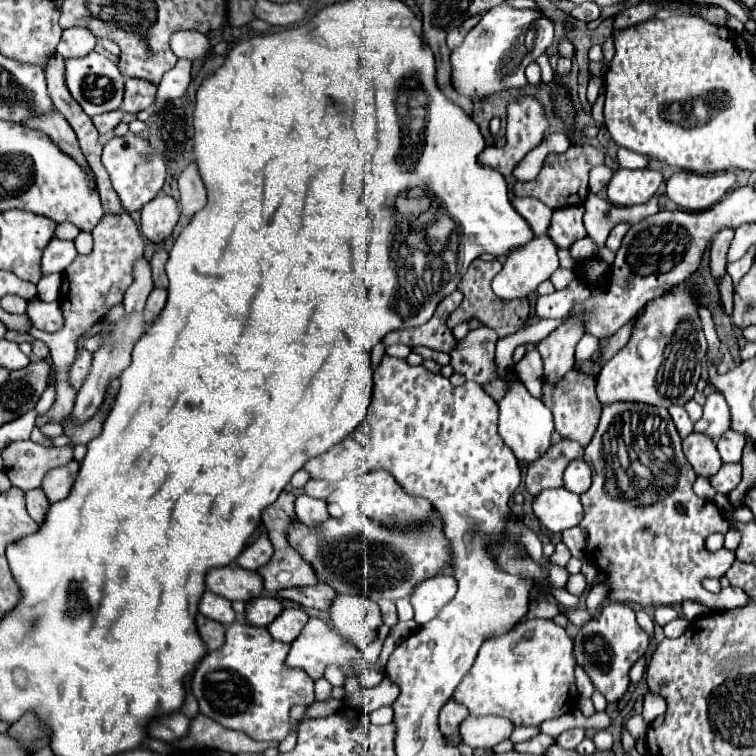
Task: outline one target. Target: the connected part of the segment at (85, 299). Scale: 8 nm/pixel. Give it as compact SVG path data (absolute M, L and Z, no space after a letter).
M125 212L123 214L103 214L101 222L91 230L91 236L95 242L91 254L77 256L73 260L73 264L63 274L63 284L61 284L61 292L59 292L59 304L61 304L61 312L65 318L63 328L53 334L41 331L35 326L31 326L29 329L29 334L33 338L43 340L49 346L51 360L53 360L51 366L53 366L53 376L55 376L55 384L53 384L55 386L55 402L45 414L37 416L37 420L35 420L37 428L41 428L49 422L63 424L63 420L71 414L77 392L69 384L69 370L75 360L77 338L81 334L85 334L87 330L91 330L95 324L99 324L113 306L123 302L123 294L133 280L133 276L131 276L133 260L137 260L137 256L143 256L143 238L139 234L139 228L133 222L133 218Z

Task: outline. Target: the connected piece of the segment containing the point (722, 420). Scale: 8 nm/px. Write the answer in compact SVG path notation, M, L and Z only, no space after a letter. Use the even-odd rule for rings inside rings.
M713 392L707 396L707 402L703 406L703 416L695 424L695 432L701 432L717 440L727 430L729 430L729 408L721 392Z

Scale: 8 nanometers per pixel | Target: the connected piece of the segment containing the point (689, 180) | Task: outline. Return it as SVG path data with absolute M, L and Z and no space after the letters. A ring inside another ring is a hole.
M679 170L667 182L667 196L683 210L699 212L717 204L733 184L733 172L695 174Z

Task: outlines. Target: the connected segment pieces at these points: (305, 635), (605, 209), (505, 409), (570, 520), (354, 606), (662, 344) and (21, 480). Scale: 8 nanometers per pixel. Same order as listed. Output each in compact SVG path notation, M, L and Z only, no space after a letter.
M309 618L309 622L305 624L305 628L297 636L297 640L291 644L289 656L285 658L285 666L287 668L299 668L299 670L307 672L313 680L323 678L327 666L339 666L345 676L357 676L359 682L361 682L359 684L361 688L377 686L379 680L381 680L381 676L377 672L367 668L367 662L365 662L363 654L357 648L353 648L353 644L345 642L327 622L323 622L319 618Z
M666 180L647 204L639 204L639 206L615 206L615 204L607 202L607 200L601 200L595 194L589 194L587 200L585 200L587 212L583 216L583 224L585 224L587 236L599 248L603 248L613 226L617 226L621 222L637 224L643 218L657 214L659 212L658 200L664 193L665 184Z
M515 374L507 376L505 382L507 382L507 392L499 400L499 434L501 434L503 442L513 450L517 460L529 464L529 462L537 460L537 456L547 452L551 434L553 434L553 416L541 400L533 398L527 392L523 382Z
M565 488L545 490L533 502L533 512L539 522L553 534L573 528L583 518L583 506L577 494Z
M335 596L329 614L333 628L359 650L377 640L383 624L377 602L363 596Z
M691 290L667 292L665 296L661 296L661 300L653 300L645 306L645 314L641 316L641 320L637 320L629 344L617 356L603 364L597 376L597 398L605 406L613 402L641 402L663 408L669 408L671 404L683 406L695 394L695 386L701 374L701 360L705 358L705 352L707 340L703 336L701 322L697 316L697 296Z
M31 440L13 442L1 452L3 472L9 476L15 488L23 492L39 488L43 476L59 466L65 466L73 460L71 446L65 448L43 448Z

